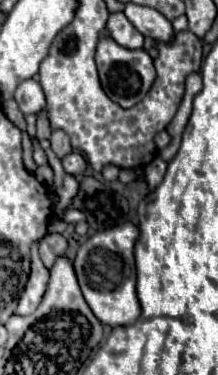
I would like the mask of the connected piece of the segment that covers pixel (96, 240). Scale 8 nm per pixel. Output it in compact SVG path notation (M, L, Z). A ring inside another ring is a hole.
M122 224L122 228L110 228L88 238L76 258L74 268L82 288L82 294L94 312L94 316L108 326L134 324L140 316L140 304L136 298L136 268L134 268L134 242L138 228L134 224Z

